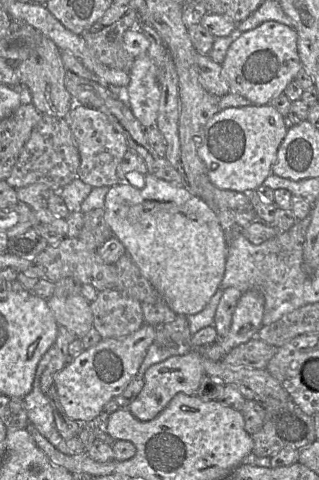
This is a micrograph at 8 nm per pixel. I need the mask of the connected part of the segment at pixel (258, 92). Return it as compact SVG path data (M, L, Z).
M266 21L254 29L236 33L221 63L229 93L243 96L254 105L269 104L274 97L284 93L302 67L297 41L294 28L276 21Z

